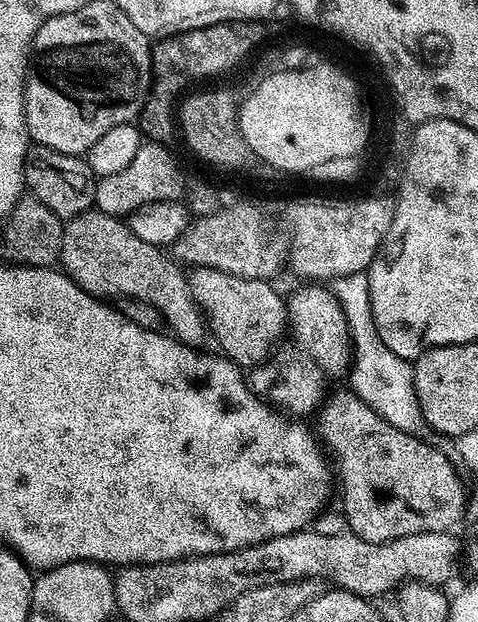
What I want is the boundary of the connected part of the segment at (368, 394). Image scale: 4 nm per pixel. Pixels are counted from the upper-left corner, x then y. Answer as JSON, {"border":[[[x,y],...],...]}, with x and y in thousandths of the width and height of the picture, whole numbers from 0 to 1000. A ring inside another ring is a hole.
{"border":[[[749,437],[715,444],[711,450],[699,452],[697,468],[718,492],[726,523],[734,526],[738,584],[730,593],[732,629],[753,637],[799,675],[814,678],[814,685],[841,688],[847,698],[868,701],[874,707],[908,709],[914,696],[902,690],[897,678],[889,678],[889,666],[881,666],[881,653],[872,646],[866,590],[822,569],[822,563],[814,563],[814,556],[797,550],[797,537],[789,537],[766,442]]]}

